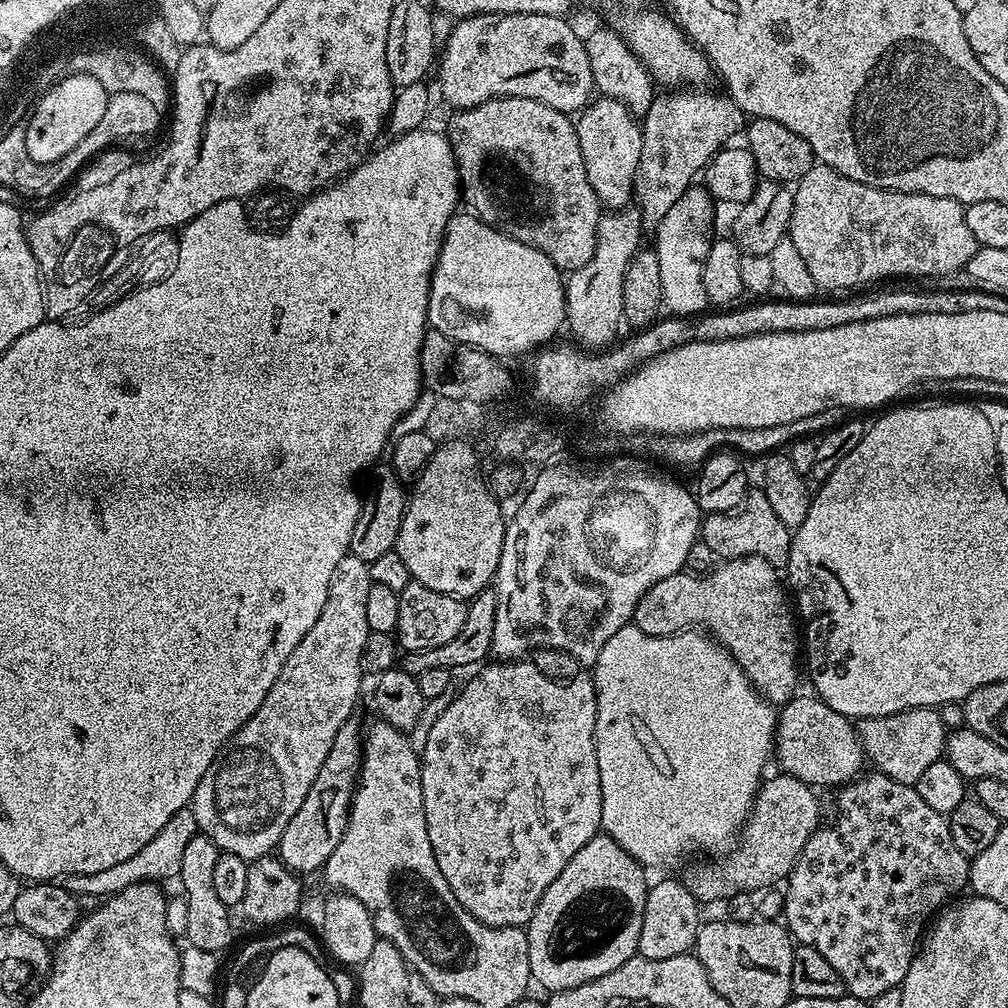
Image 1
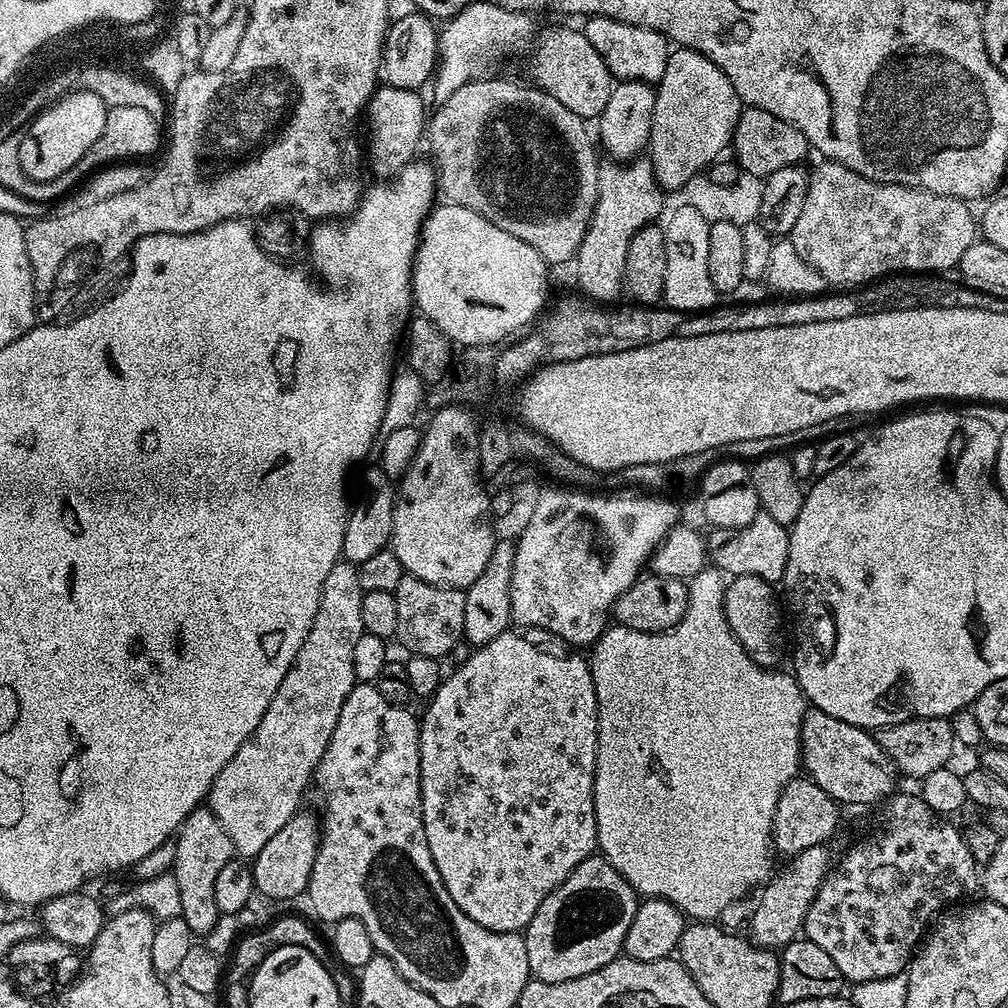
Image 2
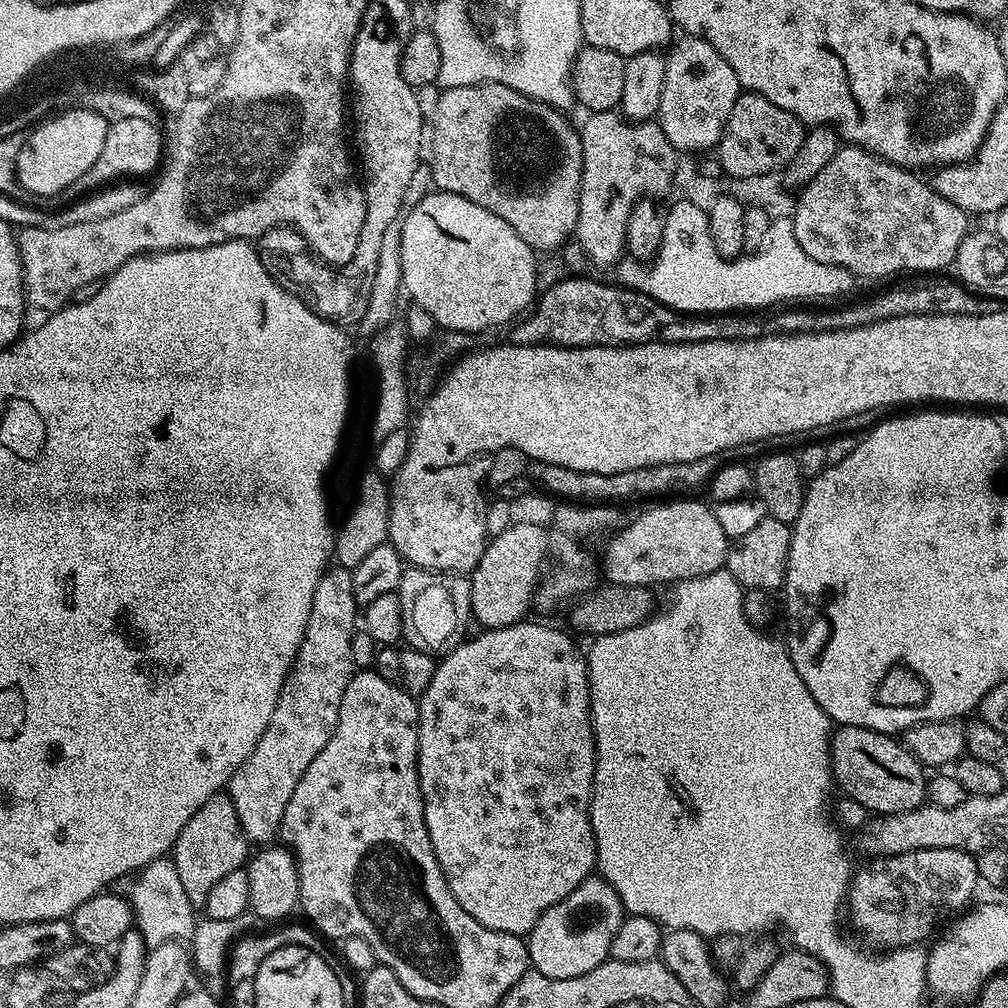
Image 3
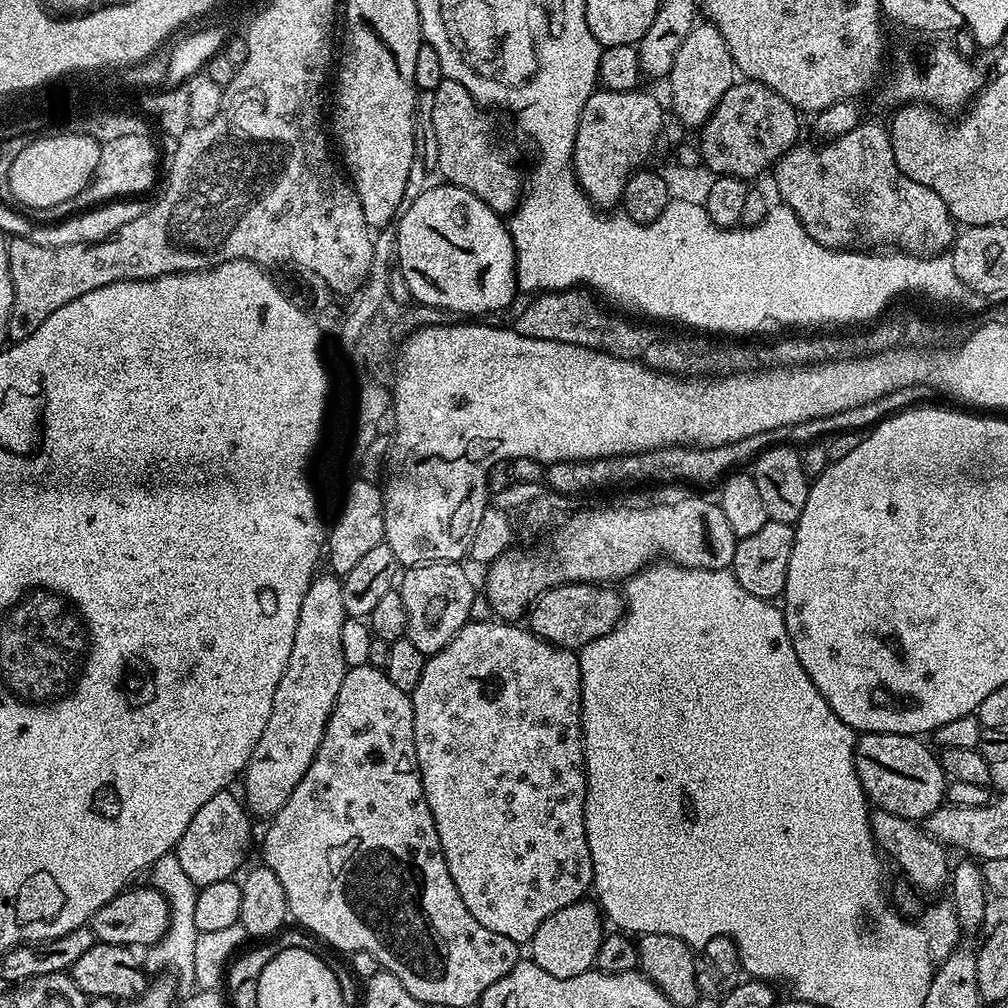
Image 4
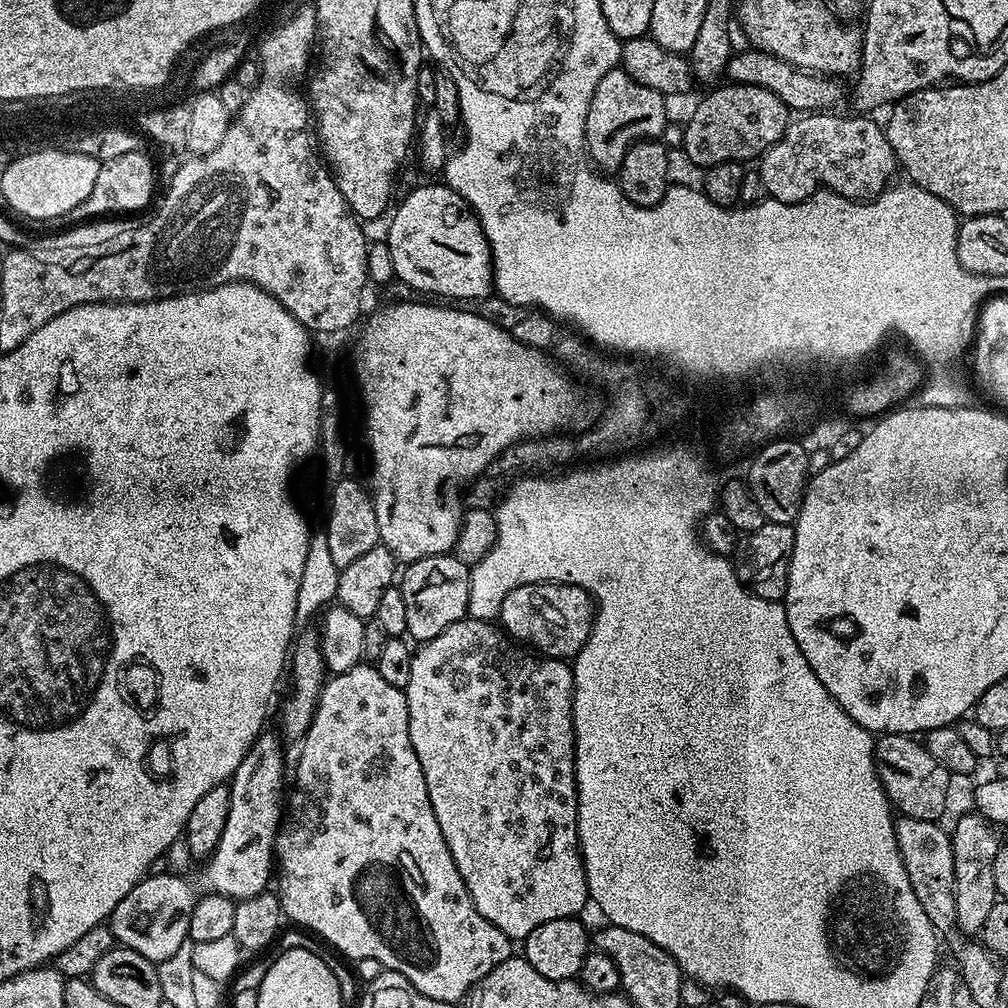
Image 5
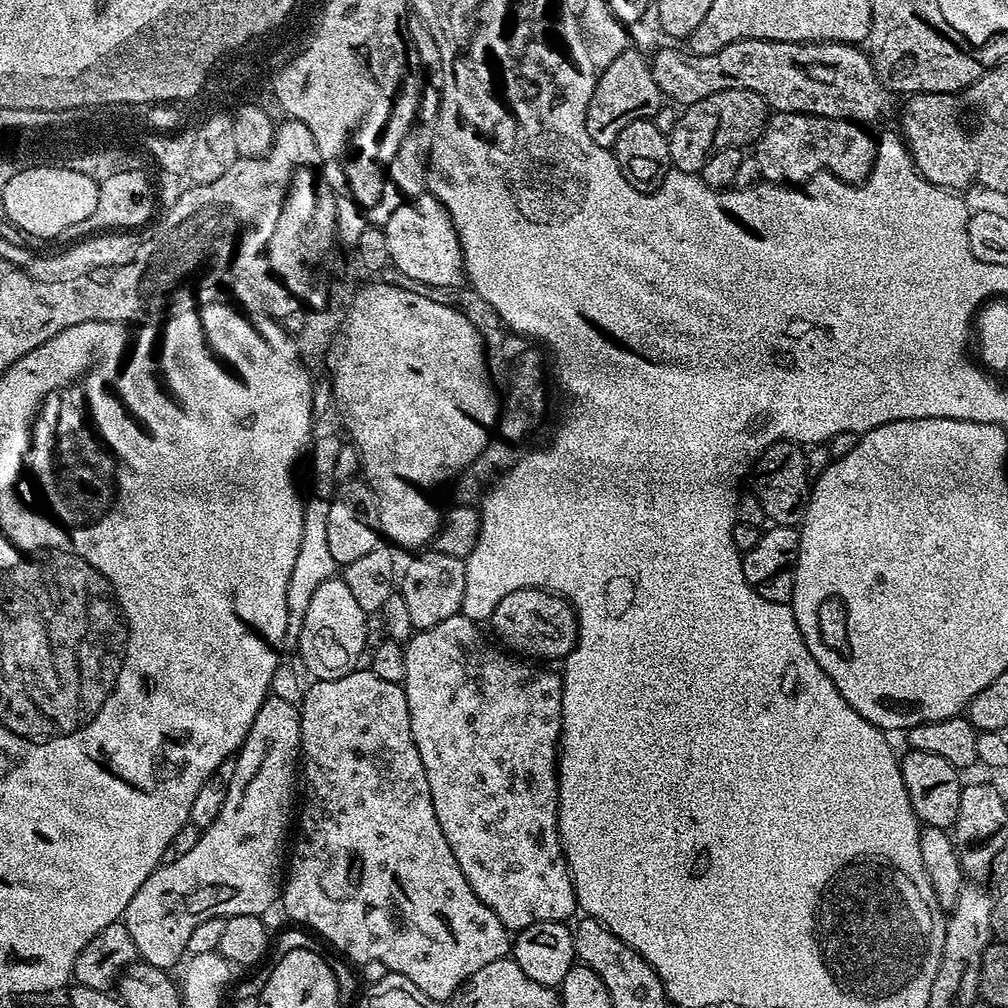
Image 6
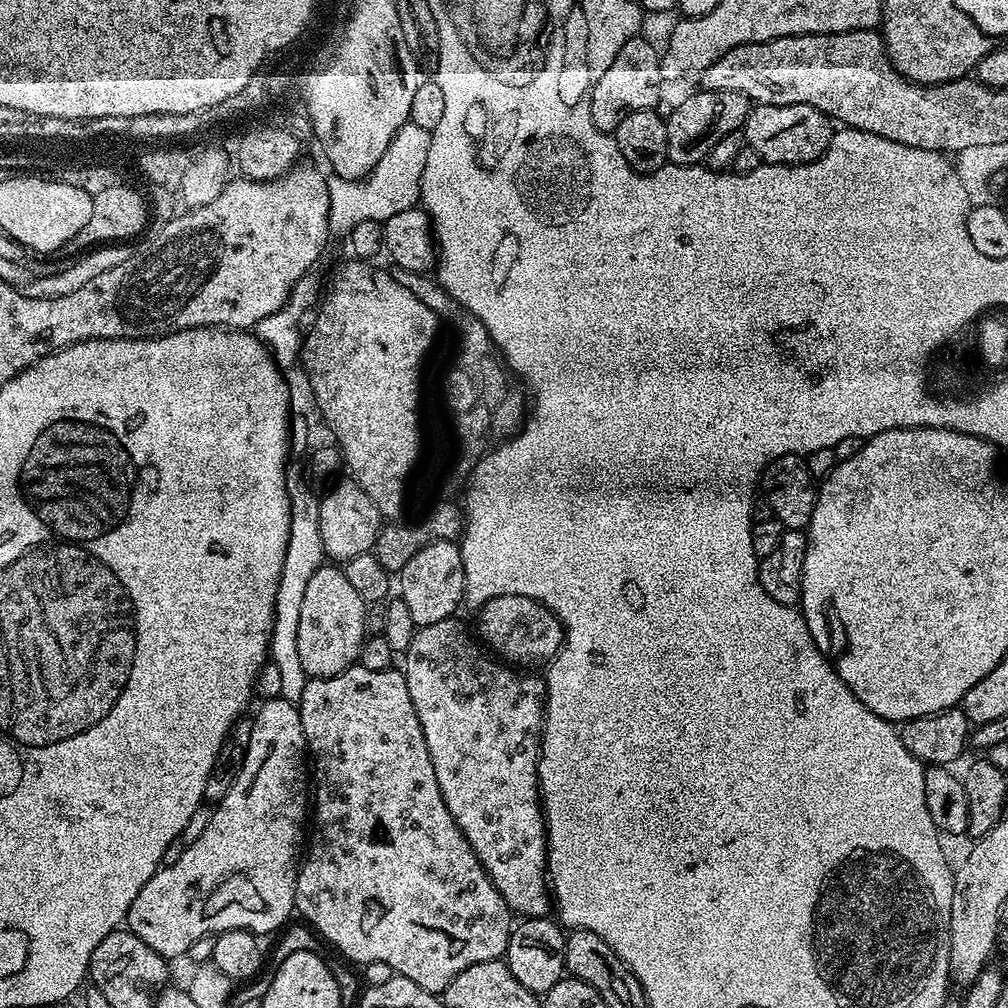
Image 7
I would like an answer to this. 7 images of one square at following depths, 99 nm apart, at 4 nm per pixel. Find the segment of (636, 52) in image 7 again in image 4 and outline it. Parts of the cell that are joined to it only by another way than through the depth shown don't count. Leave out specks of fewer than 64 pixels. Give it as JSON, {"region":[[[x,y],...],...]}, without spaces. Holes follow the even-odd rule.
{"region":[[[601,87],[586,98],[578,118],[578,130],[572,151],[574,179],[588,199],[601,209],[621,203],[626,182],[652,152],[664,128],[664,112],[648,92],[610,90]]]}

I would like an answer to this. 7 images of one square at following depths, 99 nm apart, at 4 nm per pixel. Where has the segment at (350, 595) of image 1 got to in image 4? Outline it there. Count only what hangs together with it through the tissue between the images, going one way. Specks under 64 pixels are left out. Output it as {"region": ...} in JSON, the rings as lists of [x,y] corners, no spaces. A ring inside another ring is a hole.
{"region":[[[335,574],[327,575],[317,575],[306,590],[306,598],[302,598],[302,610],[298,610],[298,630],[294,630],[294,646],[290,650],[290,662],[286,662],[286,670],[278,682],[278,690],[274,690],[274,706],[270,706],[270,718],[266,722],[266,730],[262,730],[262,738],[258,738],[258,746],[254,746],[252,756],[242,773],[242,781],[244,780],[242,799],[253,817],[275,816],[290,798],[294,786],[302,782],[306,770],[310,770],[310,762],[314,762],[314,754],[318,754],[318,746],[322,742],[322,734],[326,730],[330,714],[334,710],[338,690],[342,690],[342,678],[346,671],[342,628],[346,621],[346,613],[342,606],[341,577]]]}

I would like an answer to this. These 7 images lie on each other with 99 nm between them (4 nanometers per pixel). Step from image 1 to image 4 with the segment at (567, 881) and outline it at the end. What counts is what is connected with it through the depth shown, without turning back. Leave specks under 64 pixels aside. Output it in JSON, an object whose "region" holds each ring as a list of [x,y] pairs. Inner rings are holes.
{"region":[[[585,898],[558,910],[558,914],[550,914],[550,918],[538,926],[530,941],[530,958],[542,966],[546,974],[554,974],[554,978],[574,978],[595,965],[598,946],[605,935],[606,928],[599,907],[591,899]]]}

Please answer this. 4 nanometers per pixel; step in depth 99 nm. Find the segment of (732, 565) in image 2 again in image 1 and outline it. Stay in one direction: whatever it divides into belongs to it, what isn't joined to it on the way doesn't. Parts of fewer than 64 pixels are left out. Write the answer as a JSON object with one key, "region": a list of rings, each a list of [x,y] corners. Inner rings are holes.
{"region":[[[753,487],[739,508],[730,512],[707,513],[700,521],[699,539],[714,555],[720,556],[716,558],[721,561],[757,556],[770,562],[770,566],[777,570],[784,570],[788,567],[792,534],[793,529],[788,528],[778,514],[774,514],[763,487]]]}

